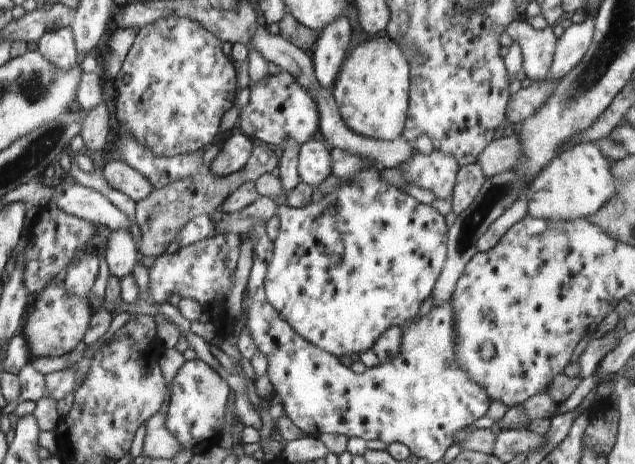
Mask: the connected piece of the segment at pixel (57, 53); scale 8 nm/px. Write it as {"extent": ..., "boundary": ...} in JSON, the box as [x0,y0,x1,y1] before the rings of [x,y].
{"extent":[38,25,81,71],"boundary":[[[70,25],[63,29],[48,31],[38,41],[38,51],[49,62],[49,68],[68,71],[81,60],[76,51],[76,41]]]}

